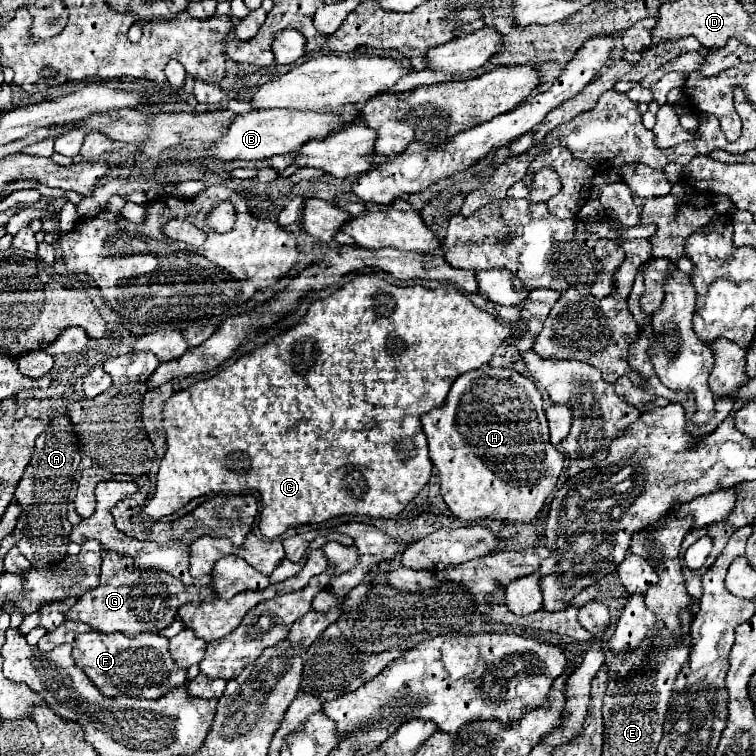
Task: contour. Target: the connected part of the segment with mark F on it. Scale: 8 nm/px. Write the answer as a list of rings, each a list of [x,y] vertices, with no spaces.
[[[65,620],[55,632],[47,632],[39,640],[39,650],[49,652],[59,644],[69,642],[73,646],[73,658],[79,668],[91,678],[91,682],[105,694],[105,696],[143,696],[157,700],[169,692],[169,688],[179,688],[187,684],[185,670],[179,670],[169,656],[167,638],[161,634],[143,632],[139,636],[125,636],[121,632],[101,634],[95,630],[85,632],[85,624],[77,620]]]

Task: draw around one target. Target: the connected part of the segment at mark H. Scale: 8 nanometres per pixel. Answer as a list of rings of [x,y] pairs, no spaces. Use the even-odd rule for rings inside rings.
[[[485,366],[485,368],[479,368],[479,370],[467,372],[465,376],[459,376],[455,380],[453,388],[449,390],[449,396],[447,396],[445,404],[441,408],[433,408],[431,412],[427,412],[425,418],[421,418],[421,424],[423,424],[423,430],[427,434],[427,442],[429,442],[429,458],[431,458],[433,466],[437,468],[437,474],[441,478],[441,496],[443,496],[447,508],[451,510],[451,514],[461,518],[461,520],[467,520],[467,522],[473,522],[473,520],[479,520],[479,518],[503,520],[507,524],[527,524],[527,522],[531,522],[539,514],[539,510],[543,508],[547,496],[555,490],[557,480],[561,476],[561,470],[565,466],[565,456],[549,442],[549,428],[547,428],[545,412],[543,412],[541,392],[535,388],[535,384],[527,376],[523,376],[515,370],[509,370],[509,368]]]

